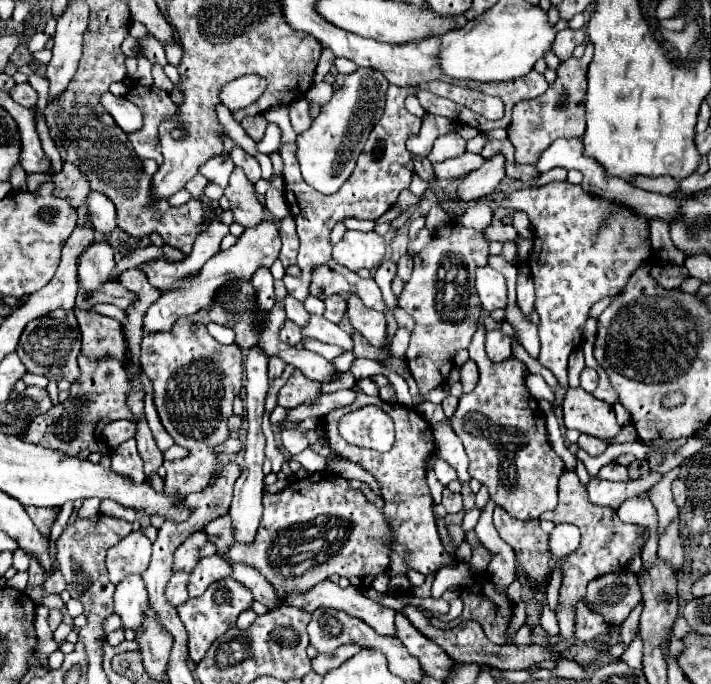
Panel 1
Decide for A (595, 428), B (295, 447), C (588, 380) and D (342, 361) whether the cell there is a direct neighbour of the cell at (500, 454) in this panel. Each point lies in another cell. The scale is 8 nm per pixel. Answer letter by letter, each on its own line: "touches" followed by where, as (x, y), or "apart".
A: apart
B: apart
C: apart
D: apart

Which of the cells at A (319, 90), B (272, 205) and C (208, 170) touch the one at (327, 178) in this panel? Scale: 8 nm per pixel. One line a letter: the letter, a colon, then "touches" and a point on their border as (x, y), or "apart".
A: touches (328, 100)
B: apart
C: apart

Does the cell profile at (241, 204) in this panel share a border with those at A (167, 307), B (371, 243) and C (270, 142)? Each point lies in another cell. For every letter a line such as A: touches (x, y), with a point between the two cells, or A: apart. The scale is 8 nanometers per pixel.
A: touches (255, 225)
B: apart
C: apart

